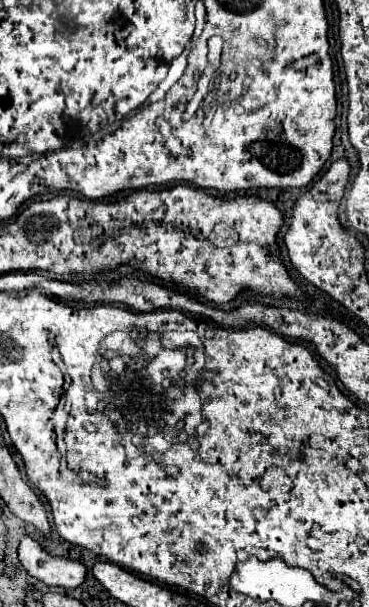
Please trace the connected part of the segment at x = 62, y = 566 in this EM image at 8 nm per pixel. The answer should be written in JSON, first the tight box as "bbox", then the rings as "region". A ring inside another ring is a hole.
{"bbox":[18,535,86,589],"region":[[[30,535],[22,537],[22,543],[18,547],[18,557],[28,575],[40,579],[48,587],[76,589],[78,585],[84,583],[86,567],[82,563],[62,557],[52,557]]]}

